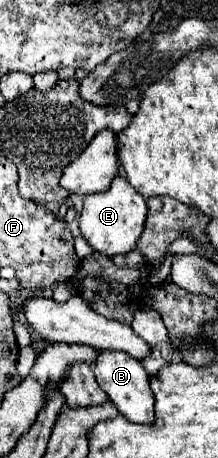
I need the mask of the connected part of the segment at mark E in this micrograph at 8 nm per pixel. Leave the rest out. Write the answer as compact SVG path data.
M115 176L115 180L111 182L111 188L105 194L85 196L83 212L79 216L79 228L83 238L93 246L93 250L105 256L127 254L135 248L137 238L143 232L145 216L147 216L145 198L139 196L139 192L135 192L125 178Z

